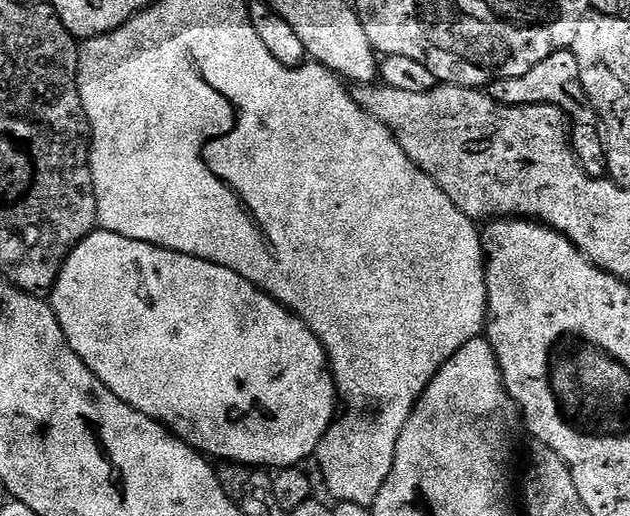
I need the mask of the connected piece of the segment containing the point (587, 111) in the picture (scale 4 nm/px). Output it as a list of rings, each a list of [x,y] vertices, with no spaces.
[[[572,49],[560,50],[547,56],[547,60],[543,60],[543,64],[535,64],[535,68],[527,72],[527,76],[499,80],[492,87],[491,93],[498,100],[531,100],[535,106],[557,106],[569,120],[573,150],[581,159],[581,167],[585,169],[585,173],[591,178],[608,175],[609,165],[601,123],[581,83],[579,60],[575,60]]]

